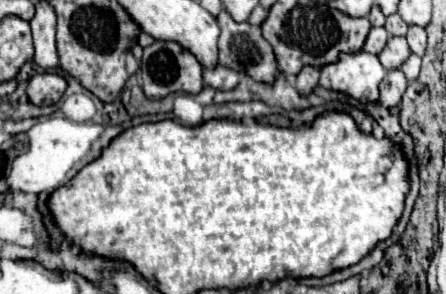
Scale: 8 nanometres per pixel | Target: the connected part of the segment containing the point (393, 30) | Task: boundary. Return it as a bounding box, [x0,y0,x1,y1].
[384,14,408,36]

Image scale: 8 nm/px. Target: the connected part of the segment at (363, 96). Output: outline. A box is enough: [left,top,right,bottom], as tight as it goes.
[320,52,386,104]

